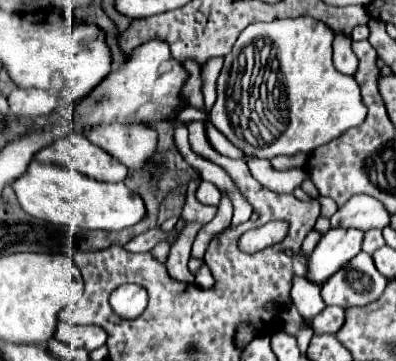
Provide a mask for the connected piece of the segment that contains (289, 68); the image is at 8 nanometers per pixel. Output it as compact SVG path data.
M295 17L295 19L277 19L273 23L251 23L245 27L245 31L239 35L239 39L233 45L233 51L225 57L225 65L217 77L217 101L209 113L209 121L213 127L217 127L231 143L233 143L233 126L225 109L225 89L227 79L233 61L239 57L241 49L245 45L255 43L257 39L269 39L275 57L279 63L279 71L283 75L285 85L285 101L289 109L289 121L285 131L279 139L275 139L271 145L265 145L259 151L251 151L251 147L243 147L245 155L255 155L261 159L273 159L277 155L295 155L295 153L311 153L313 149L329 143L331 139L339 137L343 131L357 127L363 123L367 109L363 107L359 85L349 75L343 75L335 71L333 67L333 37L331 29L325 23L317 23L311 17Z

